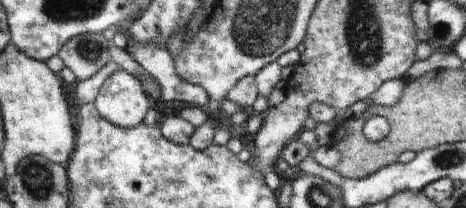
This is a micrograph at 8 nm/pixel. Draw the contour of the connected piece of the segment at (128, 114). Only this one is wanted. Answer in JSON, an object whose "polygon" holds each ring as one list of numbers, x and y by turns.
{"polygon":[[121,68,106,80,95,103,108,122,135,128,148,116,148,93,141,79]]}

